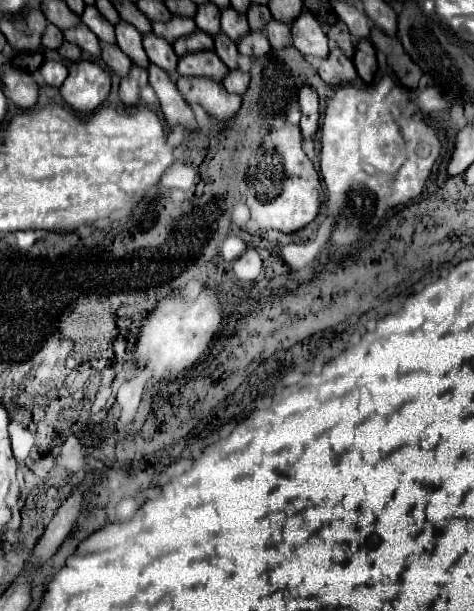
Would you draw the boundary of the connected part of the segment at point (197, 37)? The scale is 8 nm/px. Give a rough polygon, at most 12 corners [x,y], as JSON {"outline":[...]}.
{"outline":[[205,31],[187,35],[187,49],[213,47],[213,37]]}

